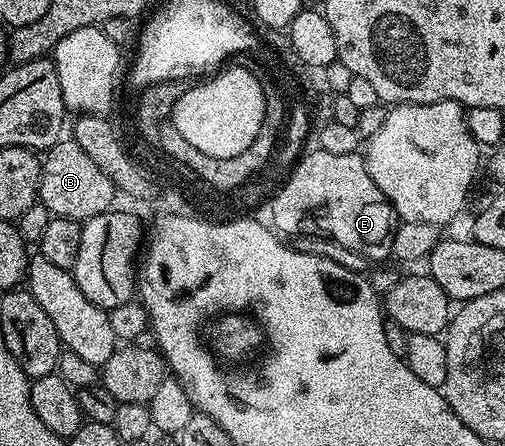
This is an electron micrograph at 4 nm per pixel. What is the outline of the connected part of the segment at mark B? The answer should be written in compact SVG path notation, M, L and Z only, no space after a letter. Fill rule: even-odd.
M60 138L41 157L42 173L38 183L38 200L48 206L51 216L72 218L83 222L111 211L115 207L114 183L92 162L92 157L72 138Z

